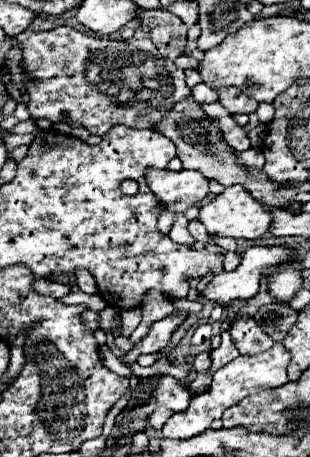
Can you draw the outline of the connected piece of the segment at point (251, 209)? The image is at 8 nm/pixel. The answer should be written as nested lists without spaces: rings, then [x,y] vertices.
[[[240,184],[226,188],[210,204],[200,208],[200,218],[198,220],[206,226],[208,234],[230,236],[230,238],[236,238],[236,240],[238,238],[244,238],[244,240],[262,238],[262,236],[266,236],[270,232],[270,226],[272,226],[272,214],[260,202],[256,202],[250,196],[250,192]]]

